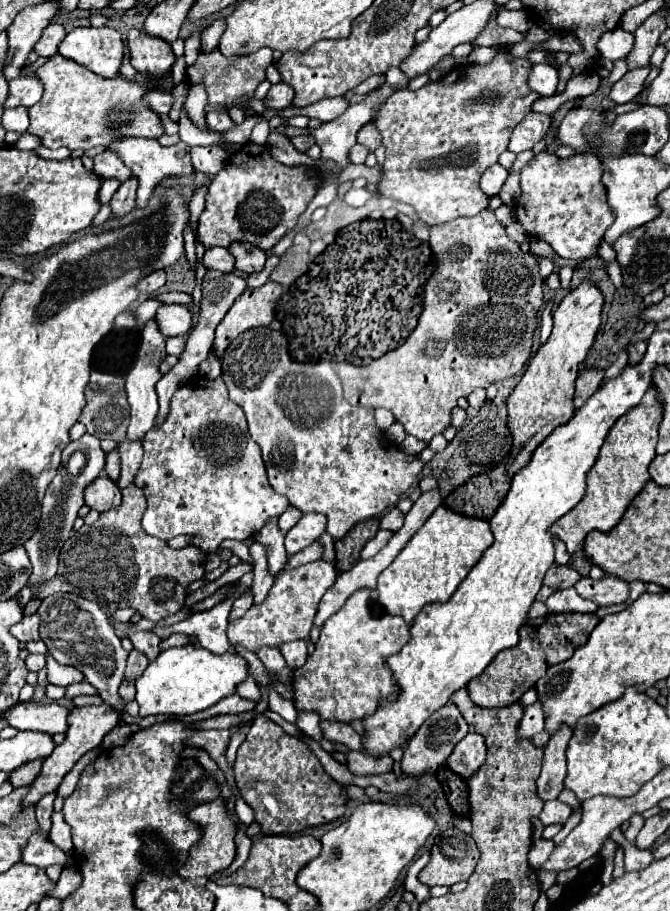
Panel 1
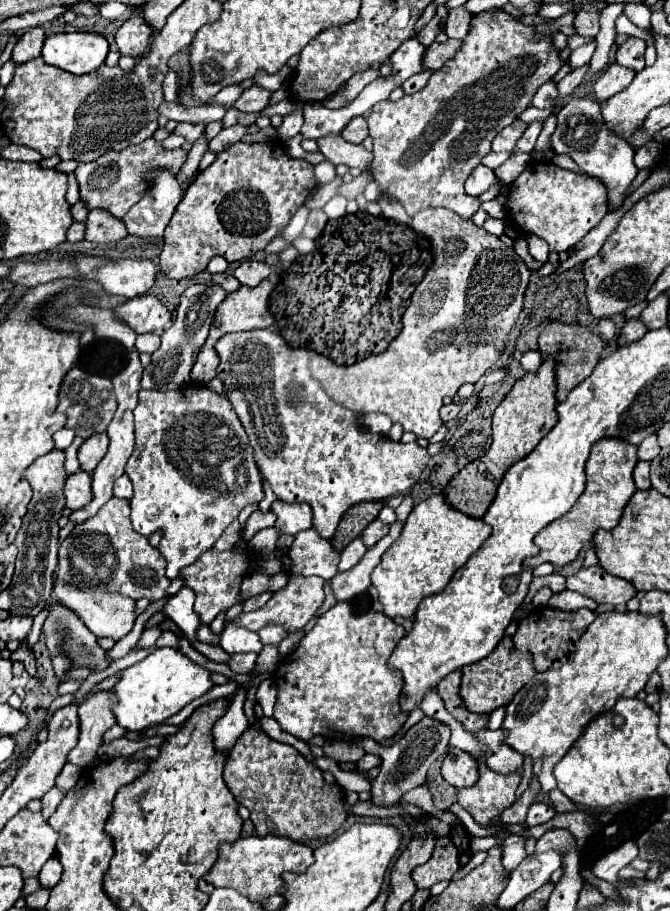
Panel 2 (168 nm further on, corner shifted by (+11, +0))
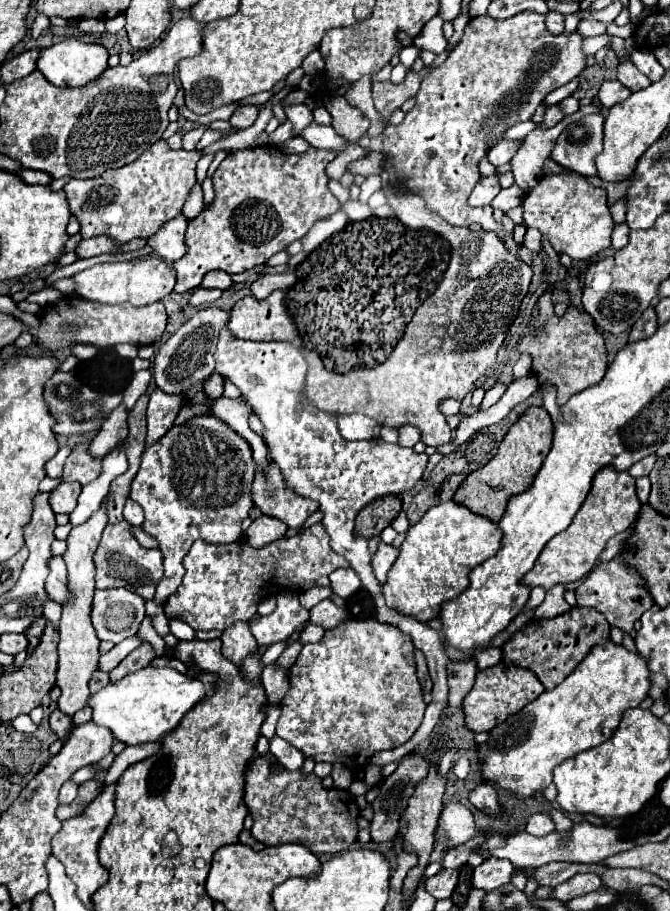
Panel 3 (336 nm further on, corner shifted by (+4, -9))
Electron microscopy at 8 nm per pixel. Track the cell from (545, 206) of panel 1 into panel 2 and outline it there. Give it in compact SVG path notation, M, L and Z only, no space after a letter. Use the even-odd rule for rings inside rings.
M531 164L513 182L509 192L507 222L521 228L523 234L539 236L557 254L569 252L579 244L585 234L595 228L601 218L609 212L605 198L605 184L593 176L571 172L547 164L543 168Z

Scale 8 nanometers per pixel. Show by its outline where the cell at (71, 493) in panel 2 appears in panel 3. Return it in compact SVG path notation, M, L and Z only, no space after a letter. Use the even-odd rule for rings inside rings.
M62 481L58 487L50 491L50 507L54 513L72 513L76 507L76 499L80 495L80 485L78 483L66 483Z

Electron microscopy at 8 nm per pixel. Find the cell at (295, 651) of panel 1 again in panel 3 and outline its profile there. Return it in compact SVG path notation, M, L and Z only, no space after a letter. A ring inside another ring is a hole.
M296 593L276 595L276 609L266 617L258 617L248 623L260 647L268 647L272 643L290 639L294 629L308 621L310 613L300 605L296 597Z

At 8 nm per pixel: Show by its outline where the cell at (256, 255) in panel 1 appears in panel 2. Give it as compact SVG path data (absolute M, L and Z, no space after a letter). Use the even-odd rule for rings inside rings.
M243 260L235 270L233 270L233 276L245 284L245 286L257 286L261 280L265 280L271 272L275 272L275 268L263 264L263 262L257 262L257 260Z

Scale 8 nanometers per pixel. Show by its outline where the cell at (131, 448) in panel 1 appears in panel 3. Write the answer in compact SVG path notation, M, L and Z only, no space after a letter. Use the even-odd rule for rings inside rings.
M128 499L126 505L124 505L124 519L130 525L142 525L144 523L144 511L142 511L142 507L136 501Z

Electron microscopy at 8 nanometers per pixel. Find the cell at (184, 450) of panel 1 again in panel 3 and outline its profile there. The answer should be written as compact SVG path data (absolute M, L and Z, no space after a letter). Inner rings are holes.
M200 415L190 419L180 427L172 427L158 443L148 447L142 453L142 465L138 475L132 479L130 499L142 505L146 513L146 521L142 529L156 537L160 543L160 551L164 555L164 577L156 587L156 603L164 603L168 595L172 595L184 577L182 559L188 555L192 543L196 539L204 539L208 543L232 543L242 537L242 521L248 517L252 509L252 499L248 495L248 487L254 479L256 463L252 459L250 445L242 439L234 429L216 419L214 415Z

